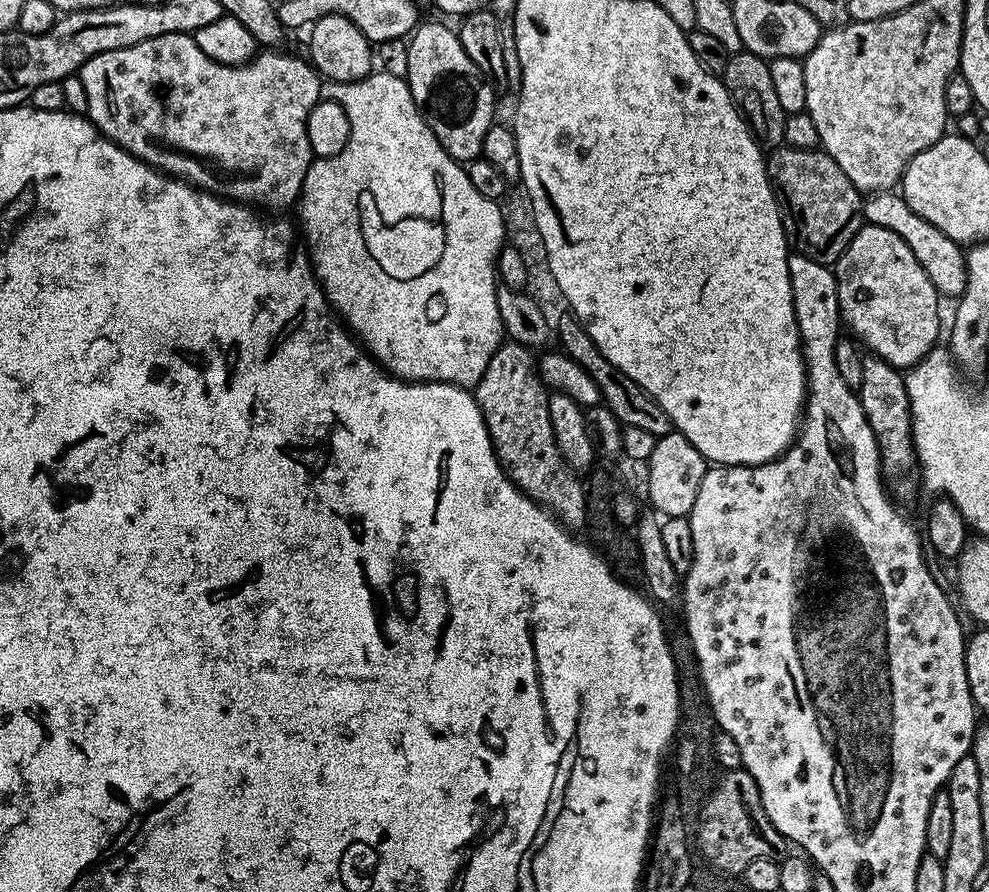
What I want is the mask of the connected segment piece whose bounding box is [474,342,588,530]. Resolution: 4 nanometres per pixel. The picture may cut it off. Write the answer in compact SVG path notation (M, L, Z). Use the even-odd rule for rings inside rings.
M511 342L501 343L500 349L494 354L494 358L490 358L490 366L486 366L486 374L482 374L482 378L476 383L474 395L484 415L484 421L488 427L488 433L492 439L496 457L500 459L500 465L503 466L504 471L508 473L508 476L516 484L516 487L522 489L531 500L535 500L536 503L541 504L543 508L547 508L565 528L569 530L580 530L576 528L583 529L588 519L588 493L586 491L586 484L583 479L579 480L579 478L576 477L579 476L577 469L571 468L571 466L565 462L563 454L558 450L558 442L554 442L554 430L550 426L550 410L548 409L550 392L549 389L545 388L544 381L540 379L538 360L534 355L533 349L526 347L525 344L514 344Z

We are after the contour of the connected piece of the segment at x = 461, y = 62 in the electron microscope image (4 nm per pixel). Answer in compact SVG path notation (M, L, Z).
M436 20L421 23L407 44L408 89L434 138L438 138L442 150L454 161L469 162L479 157L484 150L486 130L494 122L492 111L496 108L497 93L492 85L474 66L470 54L466 54L459 35Z

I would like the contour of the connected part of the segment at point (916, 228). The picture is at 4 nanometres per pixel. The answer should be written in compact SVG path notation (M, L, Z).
M899 191L873 192L864 200L863 219L874 226L882 226L886 230L894 230L910 250L914 250L914 258L918 258L918 266L926 270L926 278L940 293L941 297L959 298L964 294L966 286L966 266L964 265L965 249L955 244L938 226L930 226L926 218L914 214L910 206L904 201Z

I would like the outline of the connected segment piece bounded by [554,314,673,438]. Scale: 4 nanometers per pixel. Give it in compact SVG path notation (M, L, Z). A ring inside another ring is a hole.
M571 314L561 316L554 332L558 340L560 336L559 347L566 355L582 365L590 374L590 378L598 382L603 407L609 408L620 419L621 425L639 426L641 430L650 430L650 434L658 438L673 431L672 419L666 414L666 410L662 410L662 406L658 406L658 402L649 392L641 390L630 378L626 378L626 374L622 374L622 370L618 370L618 366L614 366L600 353L590 334L580 325L575 316Z

